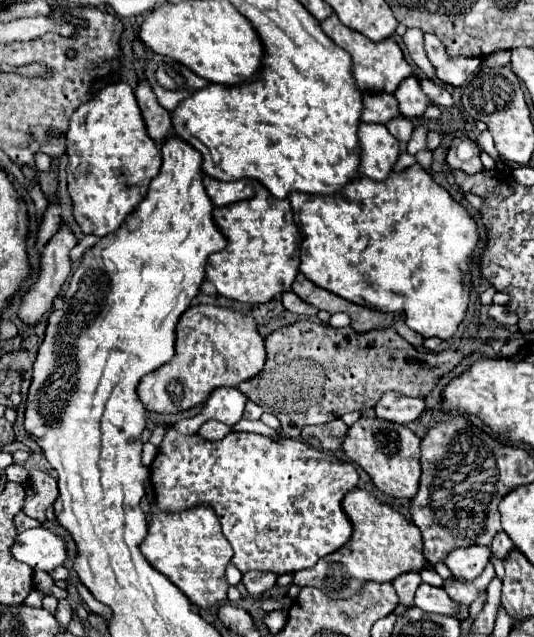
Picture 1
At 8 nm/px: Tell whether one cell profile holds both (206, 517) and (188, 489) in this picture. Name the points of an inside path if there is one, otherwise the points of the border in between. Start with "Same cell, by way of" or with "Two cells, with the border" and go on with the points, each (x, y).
Two cells, with the border (153, 495), (158, 508), (168, 512), (187, 510), (203, 503), (210, 504), (218, 515), (224, 536), (232, 545), (233, 558), (231, 563)

